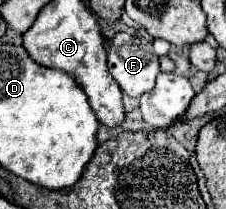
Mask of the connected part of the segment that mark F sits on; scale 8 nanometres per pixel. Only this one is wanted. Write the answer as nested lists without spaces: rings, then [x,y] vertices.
[[[120,31],[108,45],[108,69],[120,89],[130,97],[142,97],[154,87],[160,73],[158,55],[152,53],[150,41]]]

